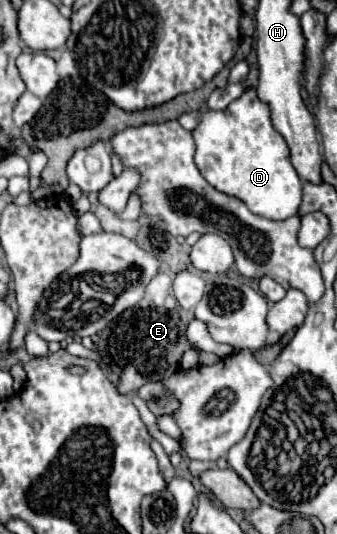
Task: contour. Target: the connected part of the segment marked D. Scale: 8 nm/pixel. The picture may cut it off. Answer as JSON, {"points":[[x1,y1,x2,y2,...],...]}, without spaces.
{"points":[[255,90,245,92,225,110,201,108,195,140,195,164,203,178,229,196,237,196,253,214,269,220,285,220,295,216,301,206,301,180,291,164,289,148,279,132,275,132,269,106,257,100]]}

